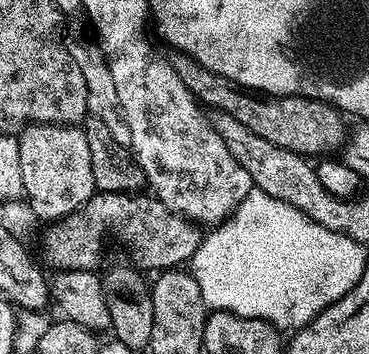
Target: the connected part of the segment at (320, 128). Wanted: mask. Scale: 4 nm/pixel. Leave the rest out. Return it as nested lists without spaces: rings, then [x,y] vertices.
[[[174,52],[171,60],[179,79],[183,79],[183,87],[187,87],[187,91],[191,91],[206,110],[231,115],[231,119],[243,123],[247,131],[259,135],[259,139],[267,139],[267,143],[275,143],[275,147],[299,153],[306,159],[317,159],[322,155],[336,154],[333,152],[341,144],[346,144],[346,118],[340,109],[333,108],[327,101],[316,101],[310,97],[275,97],[244,89],[231,79],[203,67],[188,53]]]

